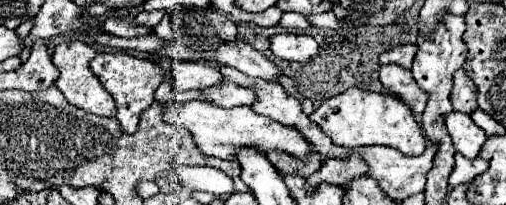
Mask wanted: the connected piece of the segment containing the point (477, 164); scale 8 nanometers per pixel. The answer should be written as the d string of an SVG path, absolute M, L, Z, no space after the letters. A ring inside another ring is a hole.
M456 153L456 163L454 163L454 169L452 169L452 173L450 173L450 179L448 179L448 183L450 183L450 187L456 187L456 185L462 185L462 183L468 183L468 181L472 181L478 173L484 173L486 171L486 161L484 159L480 159L480 157L476 157L476 159L466 159L464 155L460 155L460 153Z

